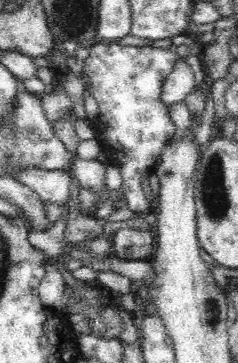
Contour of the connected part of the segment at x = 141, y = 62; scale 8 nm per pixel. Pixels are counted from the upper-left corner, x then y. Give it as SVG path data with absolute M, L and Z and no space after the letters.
M96 43L89 50L89 56L85 60L84 73L89 76L89 83L94 93L94 98L99 103L99 127L95 131L101 133L101 147L109 147L113 151L113 163L119 167L123 175L123 198L127 202L127 208L132 212L145 215L150 208L151 201L145 197L145 191L141 188L141 175L155 167L160 155L164 153L165 146L176 137L178 129L169 117L167 106L162 101L164 83L167 75L173 71L180 61L172 48L153 46L129 46L117 43Z

